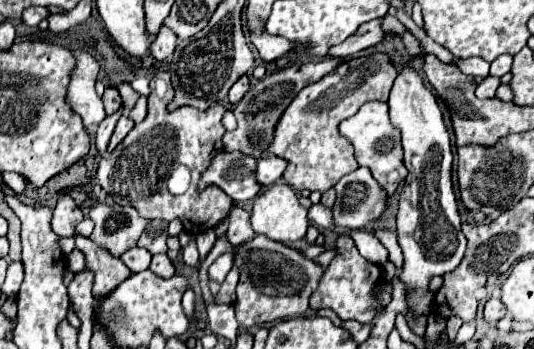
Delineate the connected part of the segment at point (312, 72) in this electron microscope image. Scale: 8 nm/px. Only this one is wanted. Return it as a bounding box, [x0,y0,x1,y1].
[223,57,339,159]

